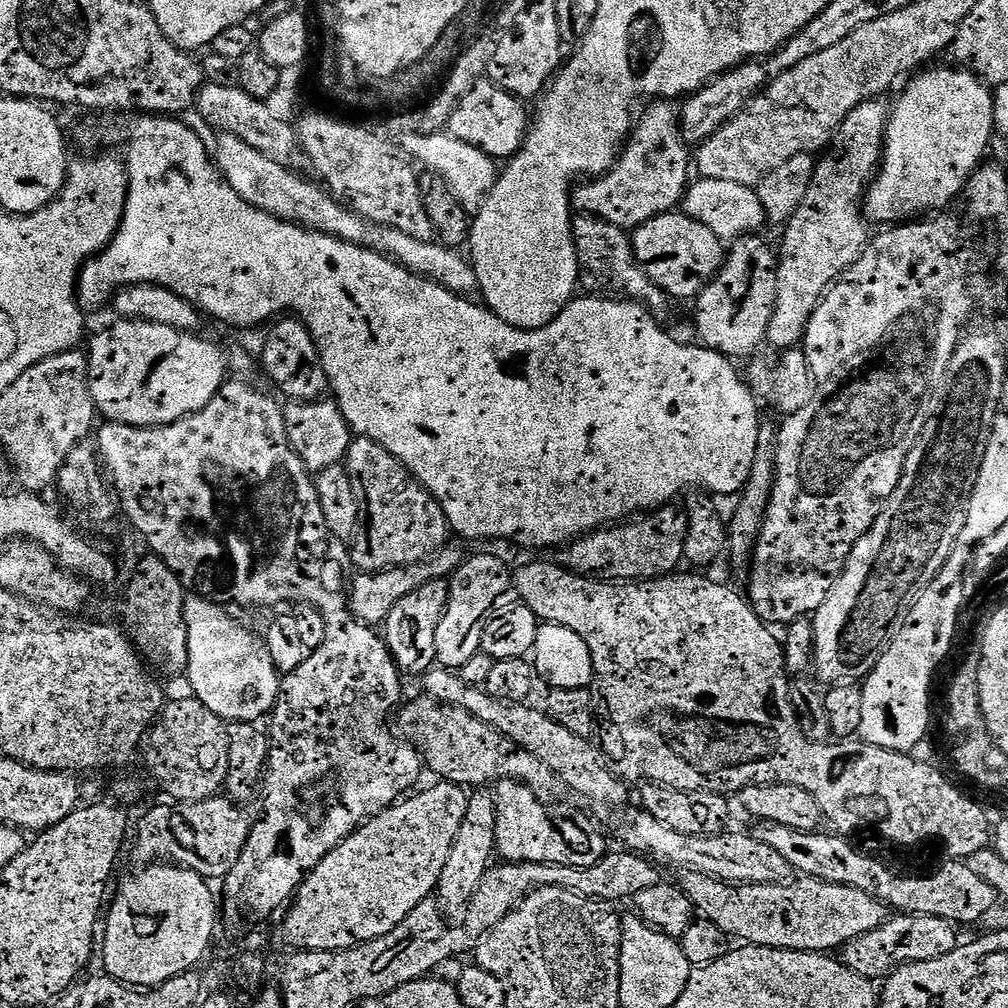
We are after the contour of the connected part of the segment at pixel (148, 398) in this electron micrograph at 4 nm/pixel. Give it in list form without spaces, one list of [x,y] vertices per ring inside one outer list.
[[[117,319],[117,324],[104,328],[92,340],[92,345],[86,348],[89,368],[90,394],[93,395],[93,402],[96,404],[96,411],[105,421],[113,424],[129,424],[135,428],[157,428],[160,424],[173,424],[184,416],[194,414],[202,410],[218,394],[218,390],[226,382],[226,352],[212,340],[203,340],[202,335],[193,332],[184,332],[182,329],[172,328],[170,325],[152,324],[146,320]]]

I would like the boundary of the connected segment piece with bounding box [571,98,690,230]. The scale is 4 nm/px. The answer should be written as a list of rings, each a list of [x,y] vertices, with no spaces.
[[[656,98],[651,103],[641,116],[639,113],[626,147],[611,170],[573,187],[572,206],[577,213],[597,216],[625,230],[635,230],[650,222],[650,218],[681,207],[690,184],[690,148],[680,131],[680,113],[671,100]]]

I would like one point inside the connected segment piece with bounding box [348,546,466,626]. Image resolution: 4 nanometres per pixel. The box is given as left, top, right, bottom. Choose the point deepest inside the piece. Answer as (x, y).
(372, 596)

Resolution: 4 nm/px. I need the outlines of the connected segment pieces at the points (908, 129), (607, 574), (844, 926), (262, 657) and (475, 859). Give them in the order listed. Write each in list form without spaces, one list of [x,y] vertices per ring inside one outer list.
[[[951,67],[917,71],[907,81],[900,101],[891,105],[884,159],[862,205],[873,225],[899,226],[927,217],[927,212],[942,211],[967,189],[968,179],[985,159],[984,151],[994,139],[993,89],[967,68]]]
[[[675,503],[666,504],[663,508],[657,508],[639,518],[629,518],[611,526],[598,528],[595,532],[588,532],[585,536],[579,536],[559,553],[559,563],[569,572],[578,572],[581,576],[589,578],[600,577],[608,582],[639,582],[673,575],[679,569],[676,567],[685,559],[684,543],[687,540],[688,528],[687,511],[683,507],[676,507]]]
[[[685,871],[682,889],[692,901],[692,907],[703,919],[709,920],[727,934],[737,936],[737,941],[758,948],[785,948],[795,952],[831,953],[831,948],[843,949],[849,940],[862,934],[870,934],[889,919],[889,909],[880,900],[857,888],[842,884],[831,884],[825,880],[796,878],[791,882],[778,884],[725,884],[702,872]]]
[[[195,594],[185,595],[184,614],[186,630],[189,631],[189,660],[186,669],[188,684],[192,687],[191,695],[225,722],[240,721],[242,723],[260,722],[267,717],[276,705],[280,693],[281,671],[276,668],[270,650],[265,644],[265,637],[255,636],[248,628],[243,628],[227,607],[216,604],[213,600],[203,600]]]
[[[488,790],[473,791],[468,798],[466,818],[462,818],[462,826],[458,826],[458,838],[454,838],[454,846],[450,846],[450,858],[446,858],[446,866],[442,866],[438,896],[445,905],[448,903],[452,908],[463,909],[472,901],[472,896],[478,890],[478,882],[482,882],[496,856],[495,825],[495,795]]]

